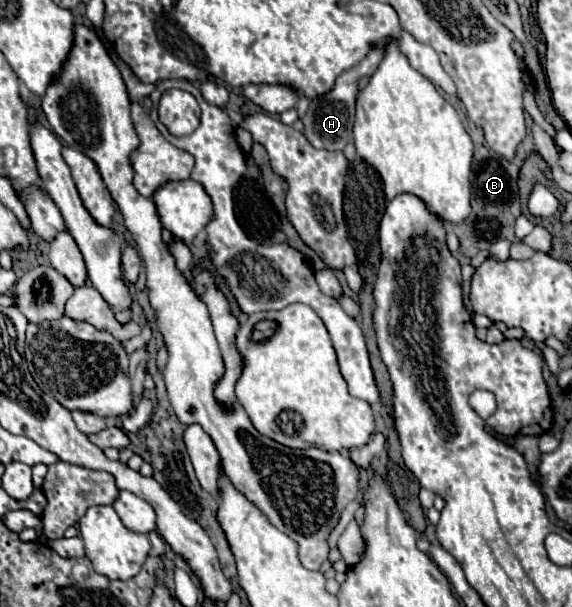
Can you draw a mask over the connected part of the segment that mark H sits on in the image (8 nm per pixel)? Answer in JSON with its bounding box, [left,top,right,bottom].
[301,47,383,151]

